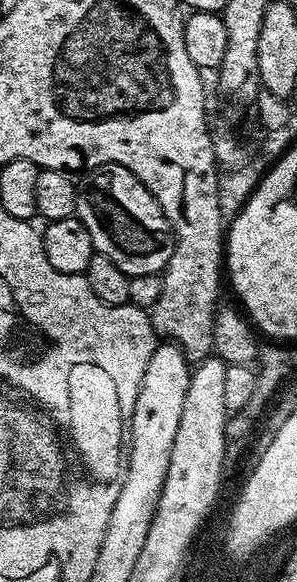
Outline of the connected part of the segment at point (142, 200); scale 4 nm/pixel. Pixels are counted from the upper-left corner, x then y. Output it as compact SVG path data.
M106 164L87 171L76 188L75 217L90 232L92 249L122 268L129 278L158 274L168 266L176 247L176 236L170 220L162 212L158 200L122 164Z

